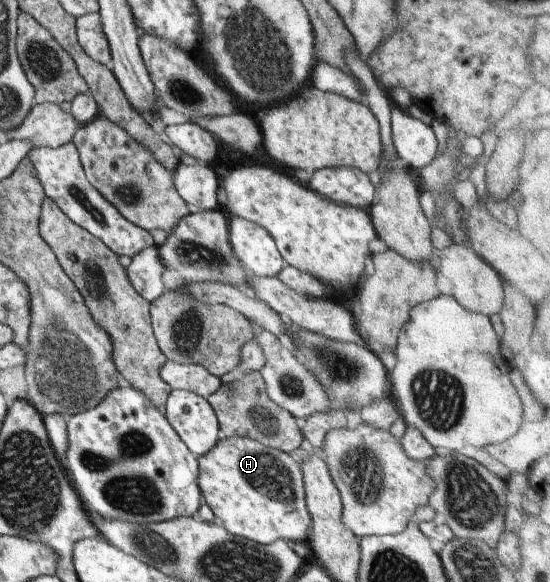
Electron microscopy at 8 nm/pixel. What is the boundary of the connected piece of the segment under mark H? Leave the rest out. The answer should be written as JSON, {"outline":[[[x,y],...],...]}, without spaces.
{"outline":[[[246,436],[218,439],[212,449],[197,456],[199,487],[202,501],[210,508],[223,528],[256,544],[271,544],[276,540],[306,542],[310,516],[305,508],[305,489],[299,463],[286,452],[260,444]]]}

